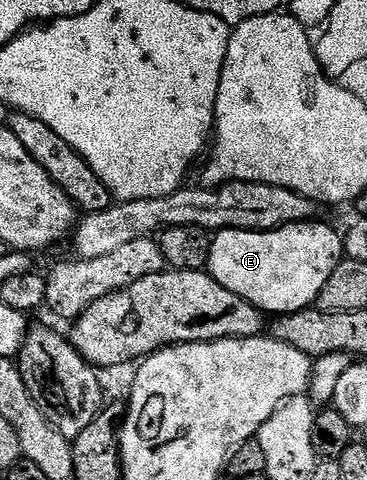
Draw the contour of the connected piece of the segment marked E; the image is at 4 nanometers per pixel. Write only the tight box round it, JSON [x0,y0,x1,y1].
[207,222,345,316]

